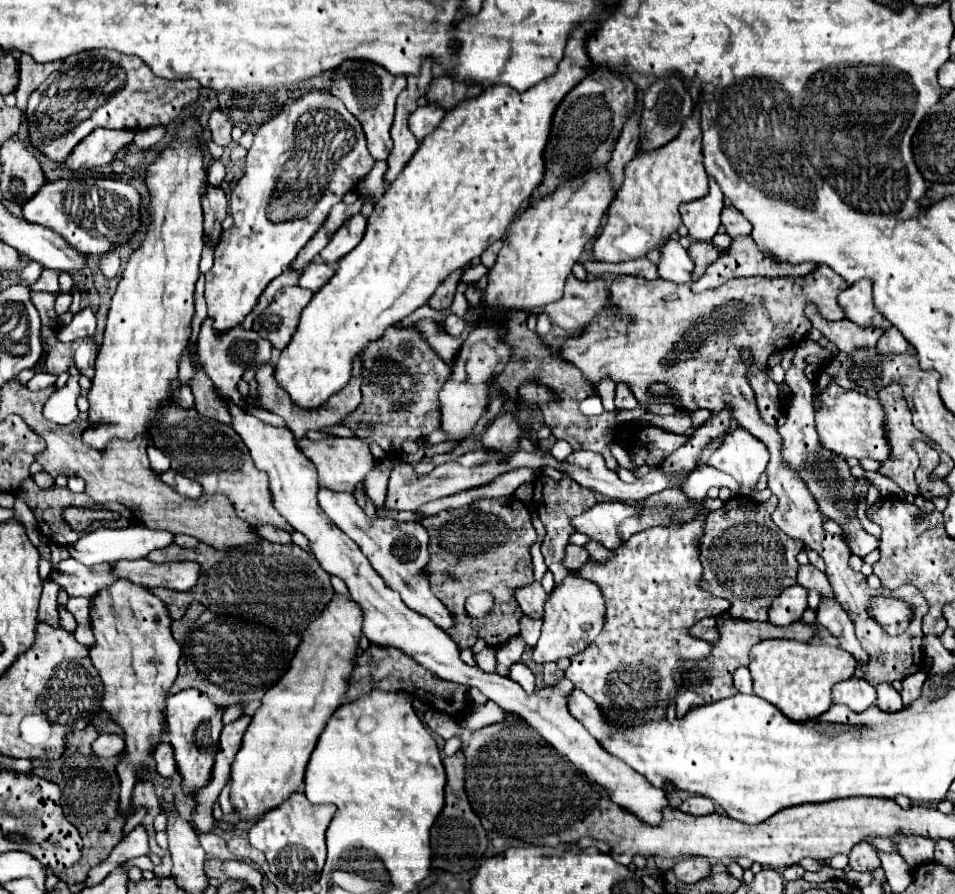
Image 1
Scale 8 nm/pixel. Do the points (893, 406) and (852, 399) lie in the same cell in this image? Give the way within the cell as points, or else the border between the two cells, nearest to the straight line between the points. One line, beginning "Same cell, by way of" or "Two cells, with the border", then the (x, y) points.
Two cells, with the border (876, 399), (880, 402), (880, 406), (883, 406), (885, 412), (884, 430), (887, 430), (888, 444), (891, 446), (890, 457), (880, 462)

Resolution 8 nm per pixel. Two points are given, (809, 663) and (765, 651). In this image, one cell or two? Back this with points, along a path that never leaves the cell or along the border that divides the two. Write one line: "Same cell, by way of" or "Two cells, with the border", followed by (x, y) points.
Same cell, by way of (785, 656)

